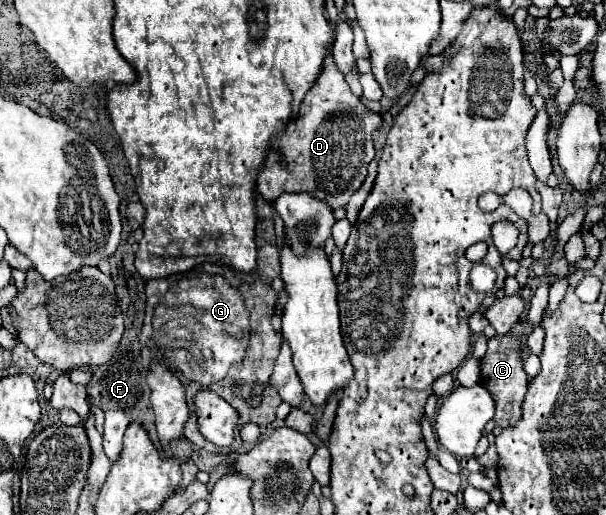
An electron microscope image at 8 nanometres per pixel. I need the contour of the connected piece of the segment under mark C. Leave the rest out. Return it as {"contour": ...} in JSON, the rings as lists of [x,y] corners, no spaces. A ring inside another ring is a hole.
{"contour":[[[543,282],[533,298],[531,298],[531,304],[529,304],[529,312],[525,316],[525,320],[517,322],[507,334],[503,336],[493,336],[489,338],[489,348],[487,348],[487,354],[485,358],[481,360],[481,384],[491,390],[493,398],[495,398],[495,404],[497,404],[497,412],[495,412],[495,426],[501,426],[501,428],[507,428],[507,426],[515,426],[521,418],[521,402],[523,402],[523,396],[527,392],[527,374],[523,370],[523,340],[525,340],[525,332],[527,328],[535,328],[541,324],[543,320],[543,310],[547,306],[547,294],[549,294],[549,282]]]}

